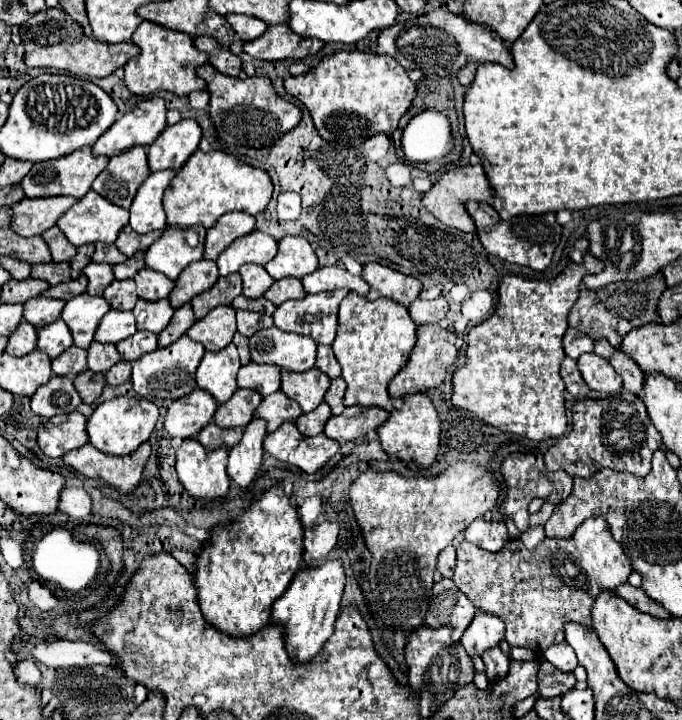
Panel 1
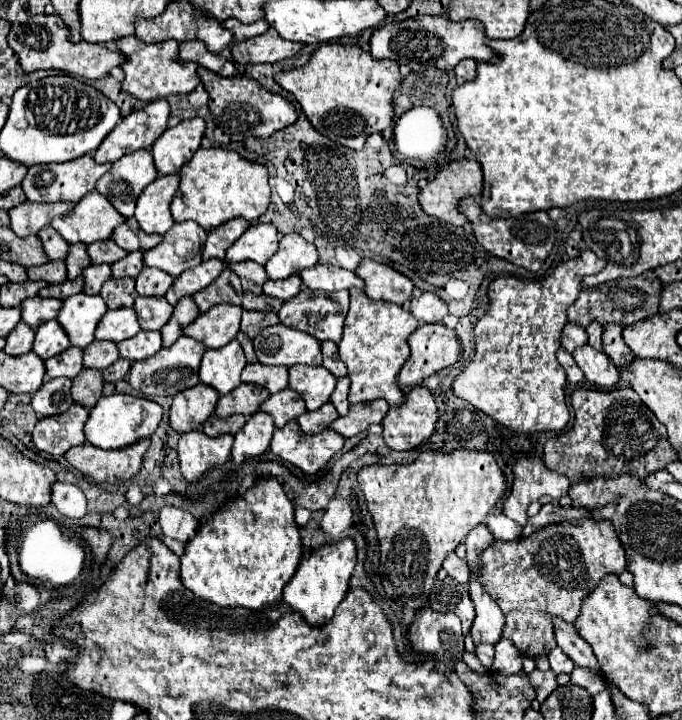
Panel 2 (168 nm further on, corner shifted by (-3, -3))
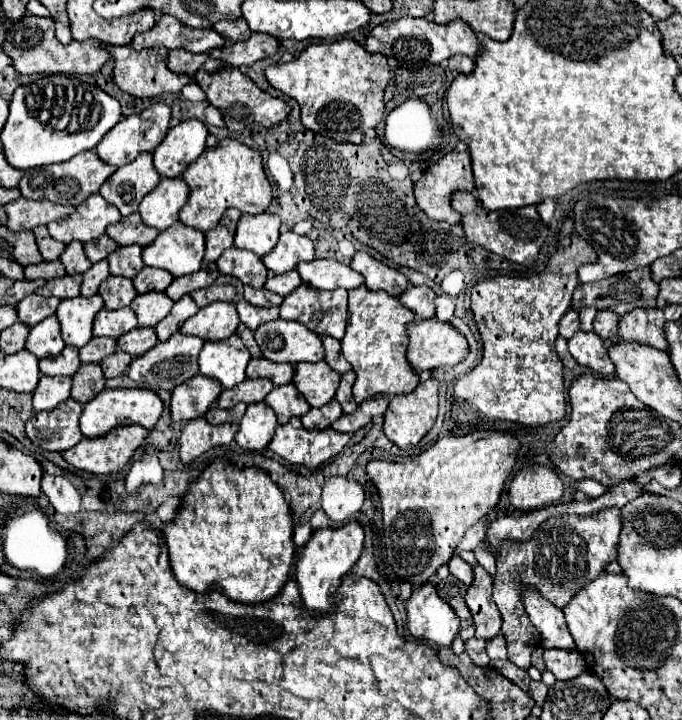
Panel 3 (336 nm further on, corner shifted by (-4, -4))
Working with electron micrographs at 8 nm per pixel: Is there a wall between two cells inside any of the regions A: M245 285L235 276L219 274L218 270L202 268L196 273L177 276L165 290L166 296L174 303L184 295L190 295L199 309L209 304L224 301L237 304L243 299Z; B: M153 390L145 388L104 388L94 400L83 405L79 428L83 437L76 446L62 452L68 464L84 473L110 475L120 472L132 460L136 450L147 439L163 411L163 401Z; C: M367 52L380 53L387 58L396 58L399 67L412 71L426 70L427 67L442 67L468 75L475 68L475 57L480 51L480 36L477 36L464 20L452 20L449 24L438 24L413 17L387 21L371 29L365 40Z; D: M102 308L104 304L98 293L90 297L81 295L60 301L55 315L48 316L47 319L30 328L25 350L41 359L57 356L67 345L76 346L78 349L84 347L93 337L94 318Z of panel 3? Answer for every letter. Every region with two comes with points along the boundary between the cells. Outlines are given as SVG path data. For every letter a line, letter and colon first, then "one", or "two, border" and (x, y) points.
A: two, border (219, 274), (211, 283), (189, 294)
B: two, border (148, 431), (140, 425), (133, 424), (118, 426), (99, 437), (83, 437)
C: two, border (474, 58), (458, 53), (447, 61), (447, 66)
D: two, border (55, 314), (61, 338), (67, 344)

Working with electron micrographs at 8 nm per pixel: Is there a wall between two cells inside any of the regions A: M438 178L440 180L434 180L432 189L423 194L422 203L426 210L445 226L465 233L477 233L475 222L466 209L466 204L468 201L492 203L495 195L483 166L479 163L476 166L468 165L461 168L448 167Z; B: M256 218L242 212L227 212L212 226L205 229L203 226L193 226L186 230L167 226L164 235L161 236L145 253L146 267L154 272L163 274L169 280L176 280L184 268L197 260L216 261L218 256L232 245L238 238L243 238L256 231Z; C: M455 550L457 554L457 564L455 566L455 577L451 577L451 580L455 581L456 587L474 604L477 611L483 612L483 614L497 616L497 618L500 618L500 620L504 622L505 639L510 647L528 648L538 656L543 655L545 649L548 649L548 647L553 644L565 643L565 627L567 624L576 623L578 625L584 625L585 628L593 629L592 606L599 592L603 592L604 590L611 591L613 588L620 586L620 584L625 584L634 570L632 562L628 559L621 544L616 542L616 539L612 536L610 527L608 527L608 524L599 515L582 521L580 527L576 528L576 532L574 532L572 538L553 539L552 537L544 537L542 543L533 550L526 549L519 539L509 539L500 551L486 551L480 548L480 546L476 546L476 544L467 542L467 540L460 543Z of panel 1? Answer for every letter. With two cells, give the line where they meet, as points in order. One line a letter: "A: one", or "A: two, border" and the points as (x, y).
A: one
B: two, border (207, 229), (204, 235), (203, 258)
C: one

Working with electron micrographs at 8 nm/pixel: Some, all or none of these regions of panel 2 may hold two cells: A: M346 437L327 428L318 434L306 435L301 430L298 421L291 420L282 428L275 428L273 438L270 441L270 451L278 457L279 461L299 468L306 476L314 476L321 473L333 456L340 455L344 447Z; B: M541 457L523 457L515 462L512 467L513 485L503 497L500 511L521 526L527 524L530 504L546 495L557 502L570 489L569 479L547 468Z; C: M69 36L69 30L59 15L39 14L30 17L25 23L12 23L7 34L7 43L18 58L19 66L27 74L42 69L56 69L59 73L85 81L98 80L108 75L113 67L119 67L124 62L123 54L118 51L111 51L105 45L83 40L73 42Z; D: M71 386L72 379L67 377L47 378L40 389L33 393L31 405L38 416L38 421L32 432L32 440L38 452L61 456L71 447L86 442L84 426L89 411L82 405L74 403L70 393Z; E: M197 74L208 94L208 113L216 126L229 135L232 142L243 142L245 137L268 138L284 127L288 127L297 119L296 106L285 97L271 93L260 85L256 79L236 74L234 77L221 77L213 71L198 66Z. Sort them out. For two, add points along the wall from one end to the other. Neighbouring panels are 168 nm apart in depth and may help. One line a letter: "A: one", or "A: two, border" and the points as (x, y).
A: one
B: one
C: one
D: two, border (73, 401), (70, 407), (62, 413), (38, 418)
E: one

